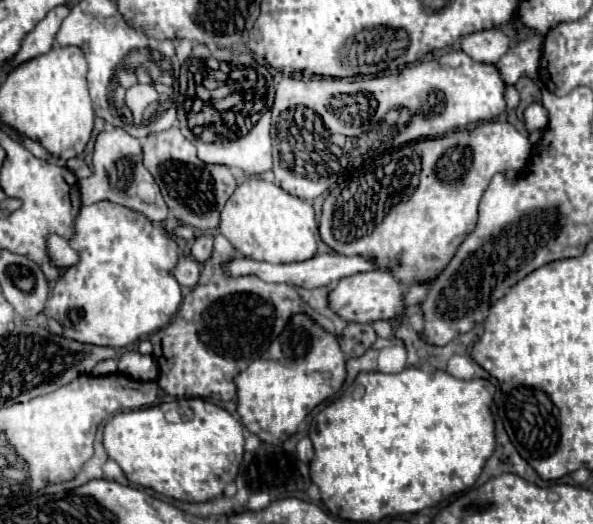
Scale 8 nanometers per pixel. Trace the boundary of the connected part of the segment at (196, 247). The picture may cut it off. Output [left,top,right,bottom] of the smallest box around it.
[192,235,212,261]

